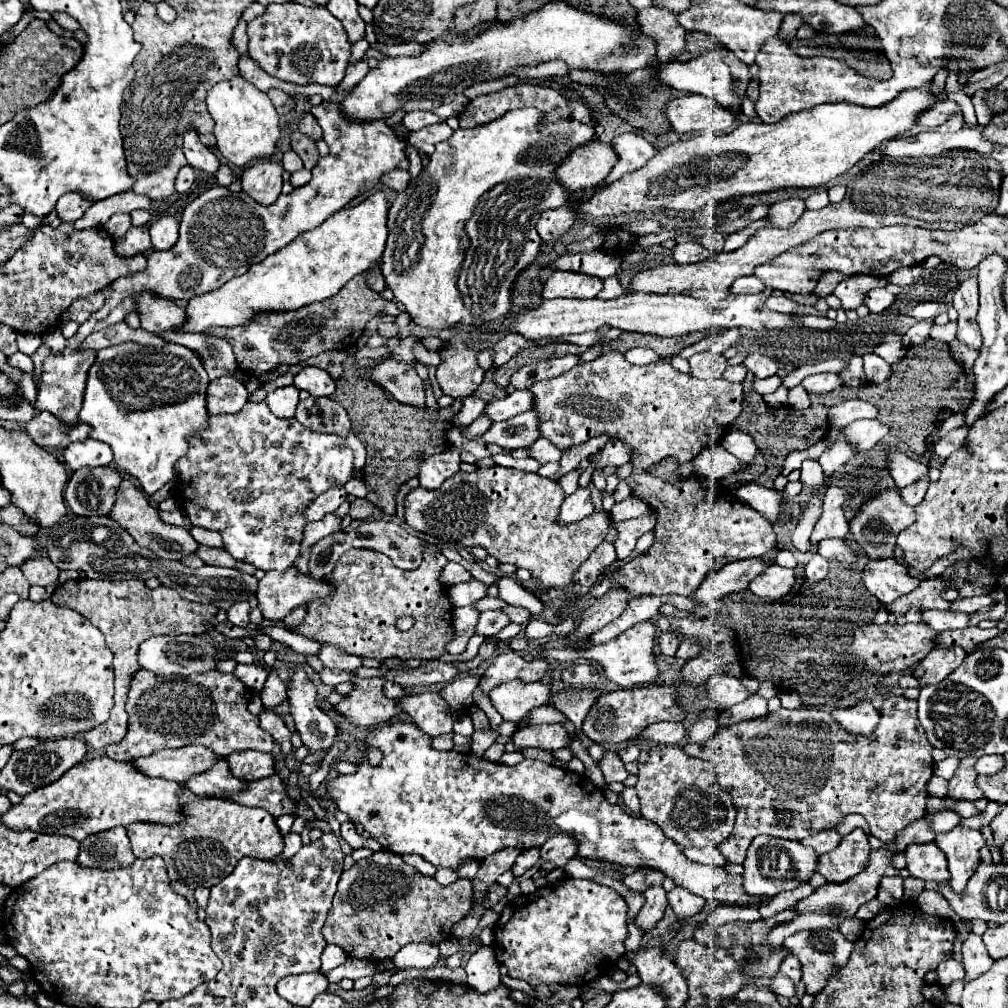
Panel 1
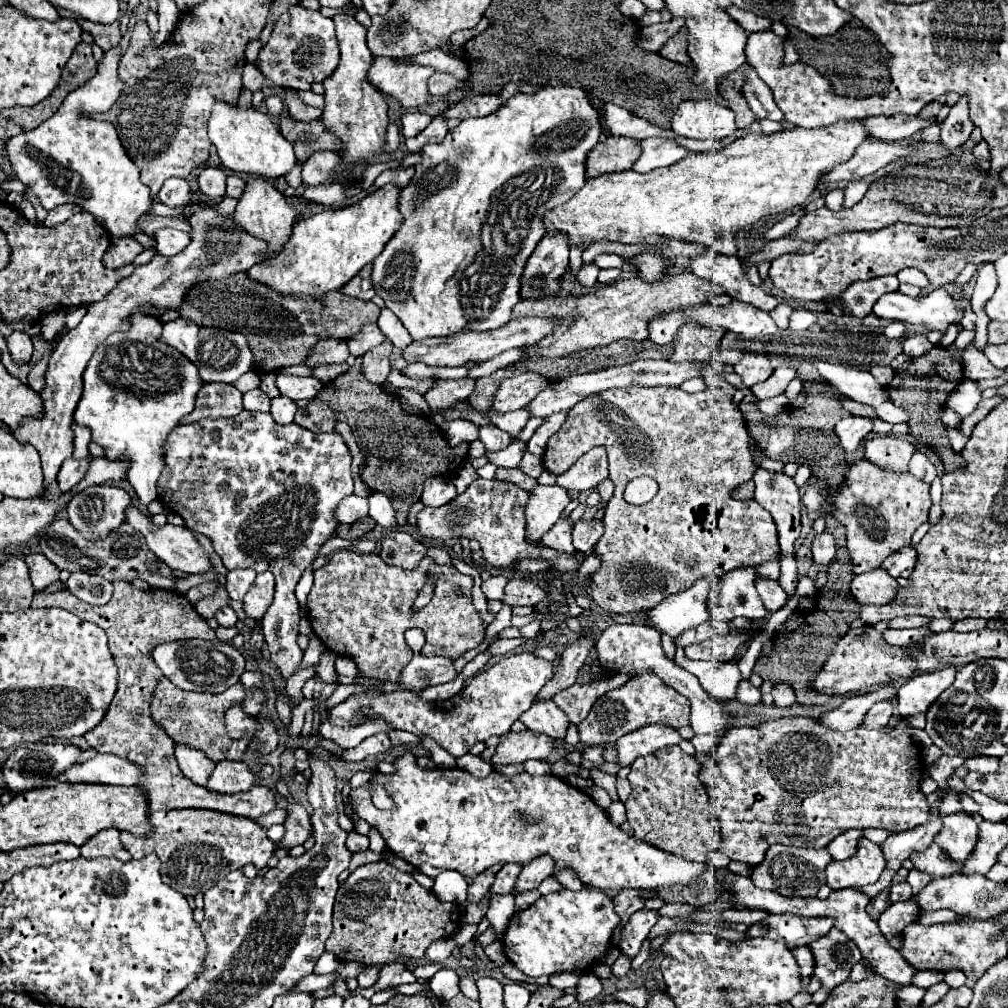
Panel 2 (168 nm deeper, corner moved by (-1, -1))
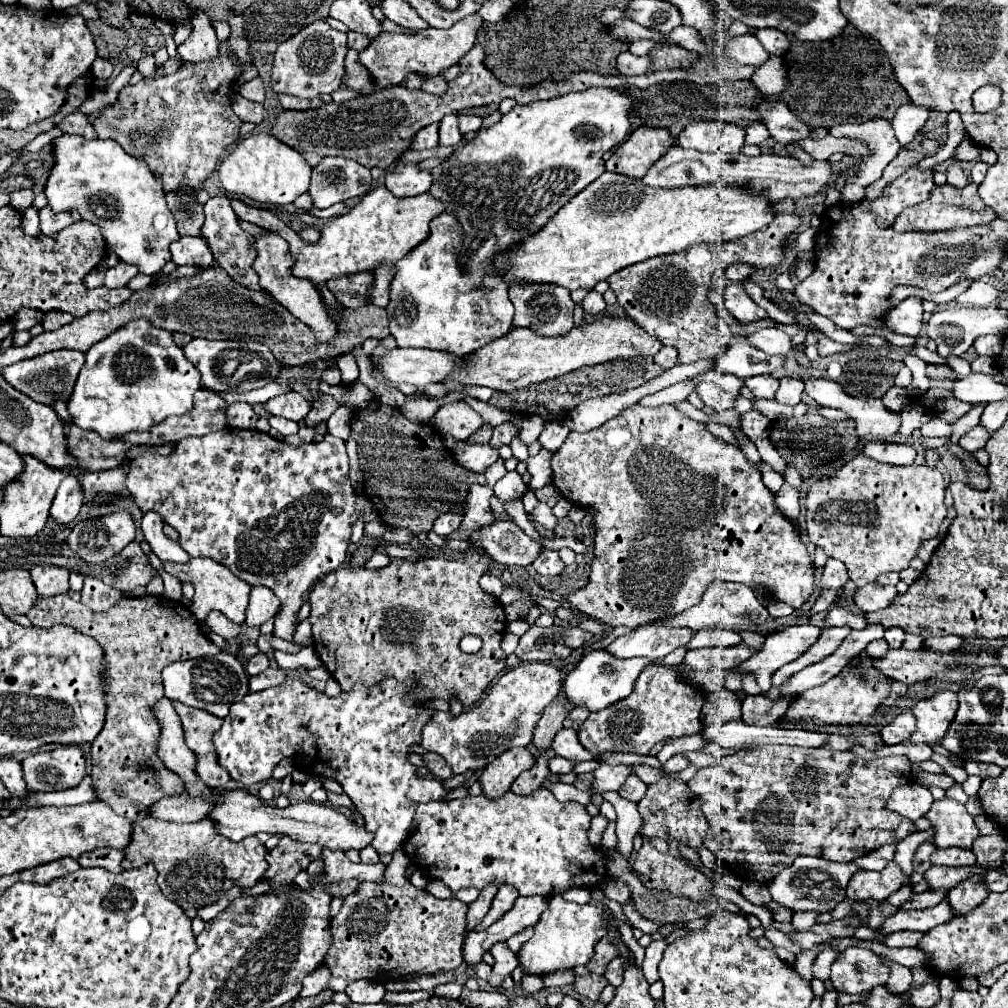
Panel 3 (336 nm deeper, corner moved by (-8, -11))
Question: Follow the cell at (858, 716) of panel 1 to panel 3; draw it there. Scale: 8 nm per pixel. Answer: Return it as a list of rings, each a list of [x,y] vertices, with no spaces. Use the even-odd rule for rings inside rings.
[[[901,711],[887,727],[881,729],[881,737],[887,745],[903,743],[909,739],[909,733],[915,729],[915,717],[911,711]]]

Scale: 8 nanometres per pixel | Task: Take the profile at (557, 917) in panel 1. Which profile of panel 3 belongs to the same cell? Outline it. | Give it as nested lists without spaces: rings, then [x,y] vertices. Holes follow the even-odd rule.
[[[561,895],[551,897],[549,909],[539,917],[535,925],[535,933],[517,953],[519,963],[531,975],[547,975],[557,969],[575,969],[579,965],[587,965],[595,955],[595,945],[607,935],[609,923],[603,919],[605,909],[601,905],[585,903],[567,903]]]

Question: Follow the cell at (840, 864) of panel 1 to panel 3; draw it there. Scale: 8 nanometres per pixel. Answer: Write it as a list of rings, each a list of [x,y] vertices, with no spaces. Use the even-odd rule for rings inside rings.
[[[889,861],[887,867],[879,873],[875,871],[857,871],[847,889],[845,897],[849,901],[865,901],[865,899],[887,899],[893,891],[897,891],[903,883],[907,883],[907,877],[901,873],[899,865],[895,861]]]

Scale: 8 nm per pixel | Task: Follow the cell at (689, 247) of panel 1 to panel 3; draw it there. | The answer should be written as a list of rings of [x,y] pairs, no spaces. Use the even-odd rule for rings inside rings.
[[[727,283],[725,285],[725,305],[731,315],[739,321],[759,321],[767,317],[767,311],[761,309],[743,289],[741,283]]]

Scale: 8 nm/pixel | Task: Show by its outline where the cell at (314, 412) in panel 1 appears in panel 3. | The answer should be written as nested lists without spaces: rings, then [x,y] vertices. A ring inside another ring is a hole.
[[[303,425],[303,427],[299,429],[299,433],[297,433],[297,435],[289,437],[289,443],[293,443],[293,445],[299,445],[299,443],[309,443],[309,441],[313,441],[313,439],[315,439],[315,435],[317,435],[315,427],[307,427],[307,425]]]

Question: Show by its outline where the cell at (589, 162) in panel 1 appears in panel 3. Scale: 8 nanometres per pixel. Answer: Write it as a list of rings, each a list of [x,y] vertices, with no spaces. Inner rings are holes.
[[[639,127],[613,151],[613,155],[605,161],[605,169],[641,179],[673,143],[675,139],[665,129]]]

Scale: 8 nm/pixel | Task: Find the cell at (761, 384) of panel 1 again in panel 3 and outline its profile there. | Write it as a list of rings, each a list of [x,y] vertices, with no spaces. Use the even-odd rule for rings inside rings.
[[[783,377],[779,383],[781,385],[775,393],[775,401],[783,403],[783,405],[797,405],[801,401],[801,393],[805,389],[803,381],[797,377]]]

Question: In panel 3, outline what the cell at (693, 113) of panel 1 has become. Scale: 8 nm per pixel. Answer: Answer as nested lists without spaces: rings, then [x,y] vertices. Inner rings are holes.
[[[693,121],[679,133],[679,145],[697,151],[739,153],[745,141],[745,129],[721,121]]]

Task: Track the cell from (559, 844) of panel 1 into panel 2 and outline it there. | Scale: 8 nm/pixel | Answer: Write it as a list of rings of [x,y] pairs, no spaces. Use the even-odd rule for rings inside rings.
[[[542,855],[538,859],[534,859],[534,863],[528,863],[522,873],[518,875],[518,883],[514,885],[514,895],[522,895],[522,893],[528,893],[528,891],[534,891],[538,889],[538,885],[550,877],[554,869],[554,861],[548,857],[548,855]]]

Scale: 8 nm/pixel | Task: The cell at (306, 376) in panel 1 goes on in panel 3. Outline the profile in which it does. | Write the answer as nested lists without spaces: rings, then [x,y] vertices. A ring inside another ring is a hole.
[[[289,391],[283,395],[277,395],[265,403],[265,409],[271,415],[279,415],[285,419],[301,421],[309,411],[311,411],[311,401],[307,401],[301,393]]]

